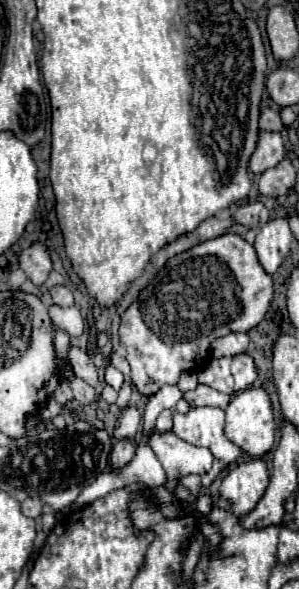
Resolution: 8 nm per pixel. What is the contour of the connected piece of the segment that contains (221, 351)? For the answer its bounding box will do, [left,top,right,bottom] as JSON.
[211,333,249,357]

